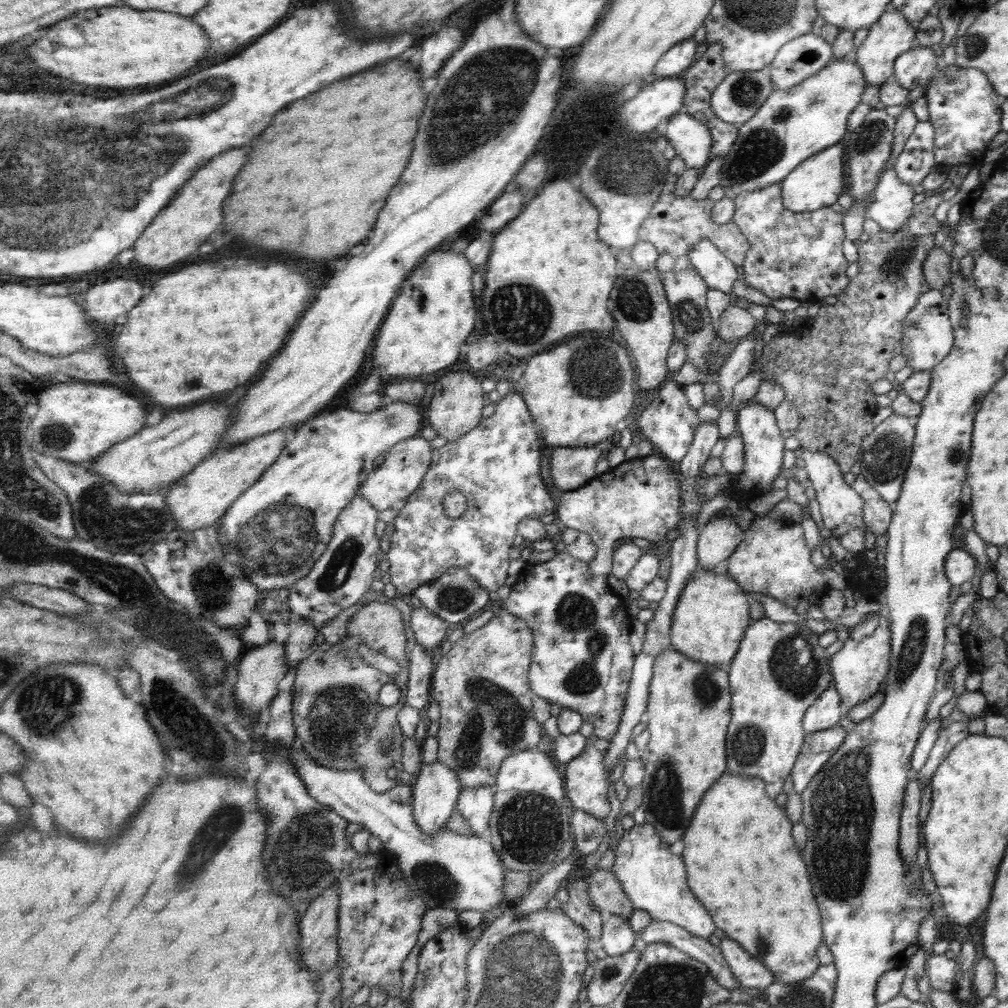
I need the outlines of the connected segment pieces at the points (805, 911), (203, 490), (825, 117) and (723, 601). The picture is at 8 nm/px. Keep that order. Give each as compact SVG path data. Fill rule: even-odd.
M726 772L714 792L706 792L693 813L688 834L684 838L690 889L713 915L718 928L732 940L742 944L774 974L774 982L793 986L810 978L820 961L816 950L823 942L822 923L812 882L808 878L802 854L792 838L792 822L785 808L778 806L765 791L765 782L756 776L740 776Z
M288 427L282 428L242 444L222 448L214 452L204 463L200 463L192 473L172 485L166 497L178 527L184 528L186 532L196 532L219 524L226 514L229 514L233 504L258 483L274 463L278 462L293 432L293 429Z
M851 57L842 60L833 59L820 72L812 74L810 78L802 80L798 86L780 90L776 88L760 105L758 112L738 126L738 138L734 142L730 153L724 157L721 167L720 187L728 188L737 195L742 192L753 192L765 187L779 184L790 175L804 160L811 158L825 148L841 143L848 135L847 122L850 113L861 102L861 96L866 87L864 74L860 66Z
M704 569L704 573L694 574L690 578L688 588L682 592L673 626L676 651L690 657L690 660L728 669L750 627L748 602L726 570L718 574L714 570Z

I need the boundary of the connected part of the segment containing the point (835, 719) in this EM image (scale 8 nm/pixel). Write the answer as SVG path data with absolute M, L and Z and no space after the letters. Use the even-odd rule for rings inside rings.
M831 685L806 709L803 729L807 733L823 731L838 725L844 708L838 691Z

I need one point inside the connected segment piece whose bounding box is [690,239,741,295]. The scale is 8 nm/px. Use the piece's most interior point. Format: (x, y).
(719, 272)

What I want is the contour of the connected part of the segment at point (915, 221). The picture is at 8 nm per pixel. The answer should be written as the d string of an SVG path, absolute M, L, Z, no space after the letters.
M939 190L937 195L930 196L926 198L924 202L916 204L912 211L912 216L908 218L907 224L903 229L894 233L887 233L886 231L880 231L878 234L872 235L866 242L860 241L857 245L858 250L858 275L854 276L850 283L846 285L846 289L837 296L837 302L834 302L832 305L822 304L818 310L818 313L812 319L812 322L797 321L793 324L789 330L778 332L774 339L770 340L768 344L763 346L762 354L758 358L754 357L751 370L758 370L762 372L762 383L766 380L772 380L774 384L778 382L778 386L782 386L784 390L785 399L796 408L797 414L799 415L799 424L796 432L793 434L798 438L800 442L800 448L804 451L809 452L824 452L836 459L838 467L842 474L850 472L852 465L857 462L857 457L859 456L860 448L862 441L866 436L870 436L874 426L871 422L872 416L876 414L878 409L876 402L876 394L870 389L870 386L876 382L876 380L882 380L885 378L886 373L889 371L889 362L898 356L901 353L902 346L902 334L903 334L903 322L906 318L906 315L914 308L914 305L918 302L918 297L928 292L931 287L926 282L925 277L923 276L923 263L926 261L928 253L935 247L936 241L934 241L934 235L938 230L942 230L945 226L939 222L936 217L934 217L934 211L937 210L937 207L942 203L941 191Z

